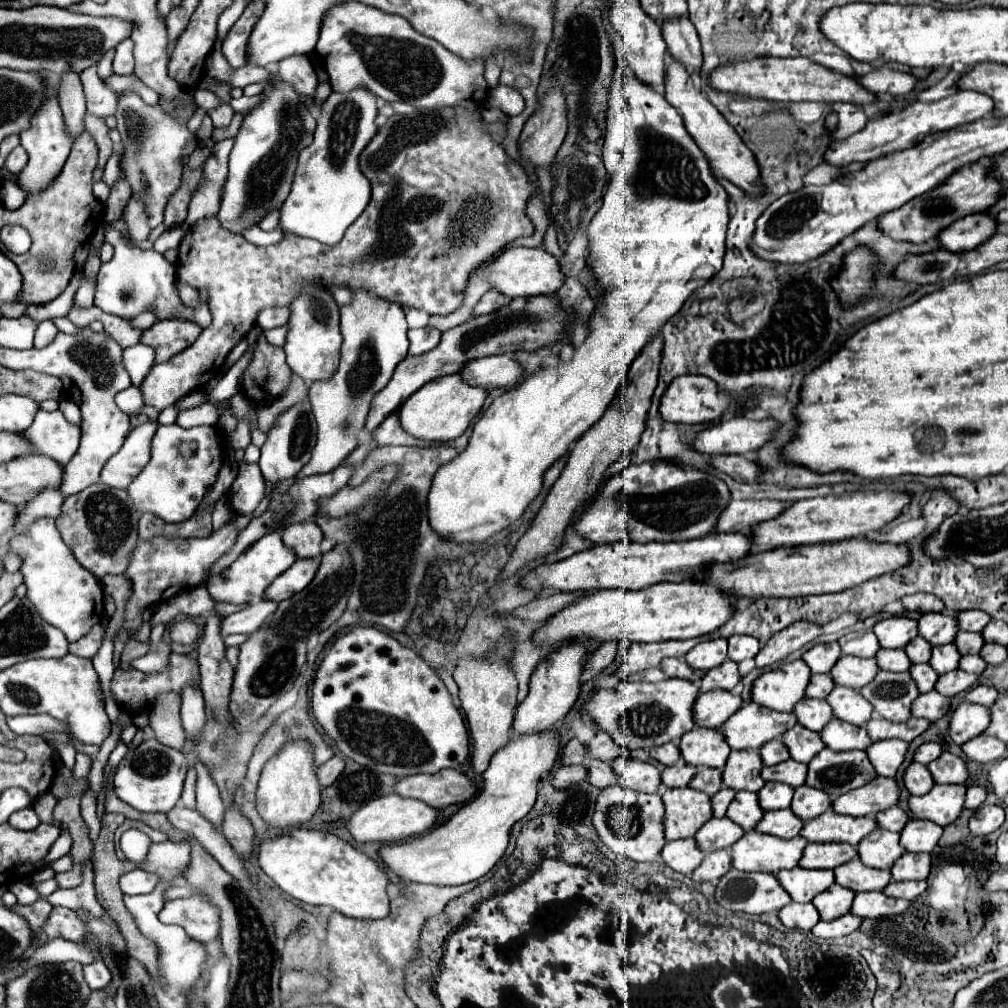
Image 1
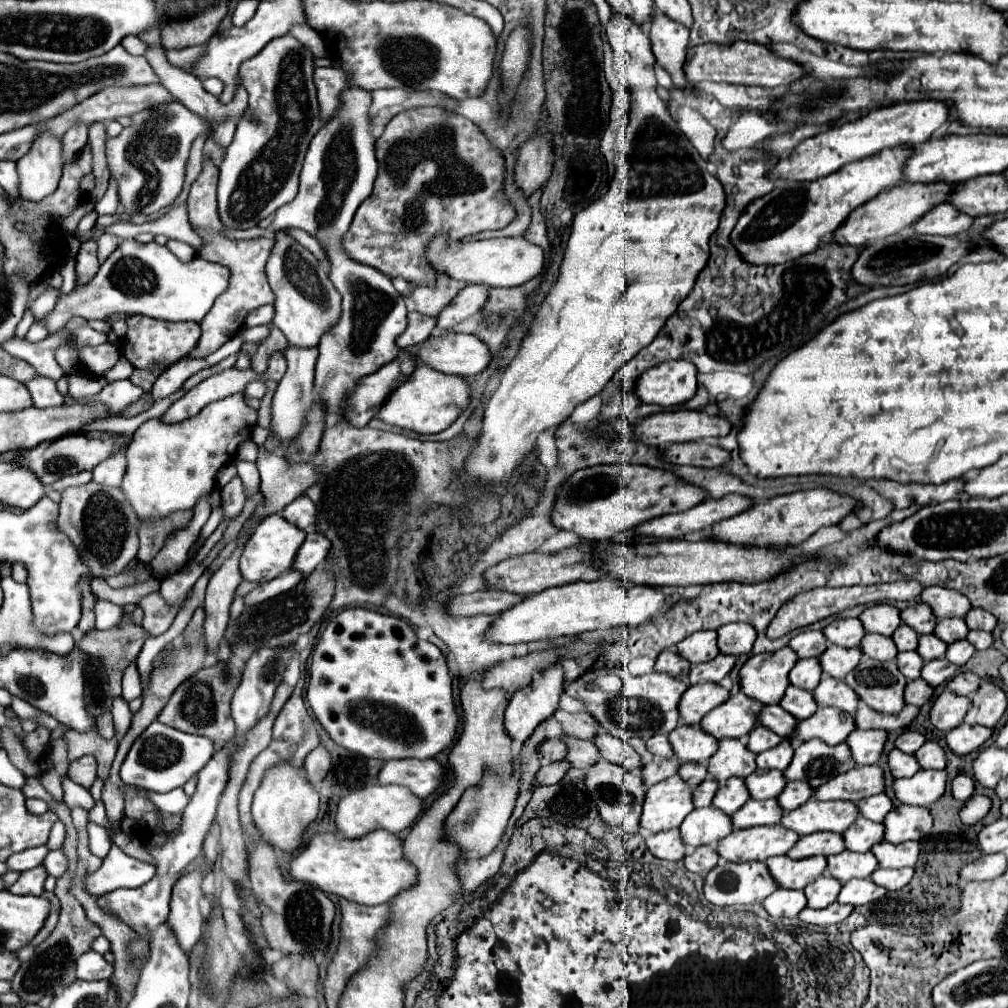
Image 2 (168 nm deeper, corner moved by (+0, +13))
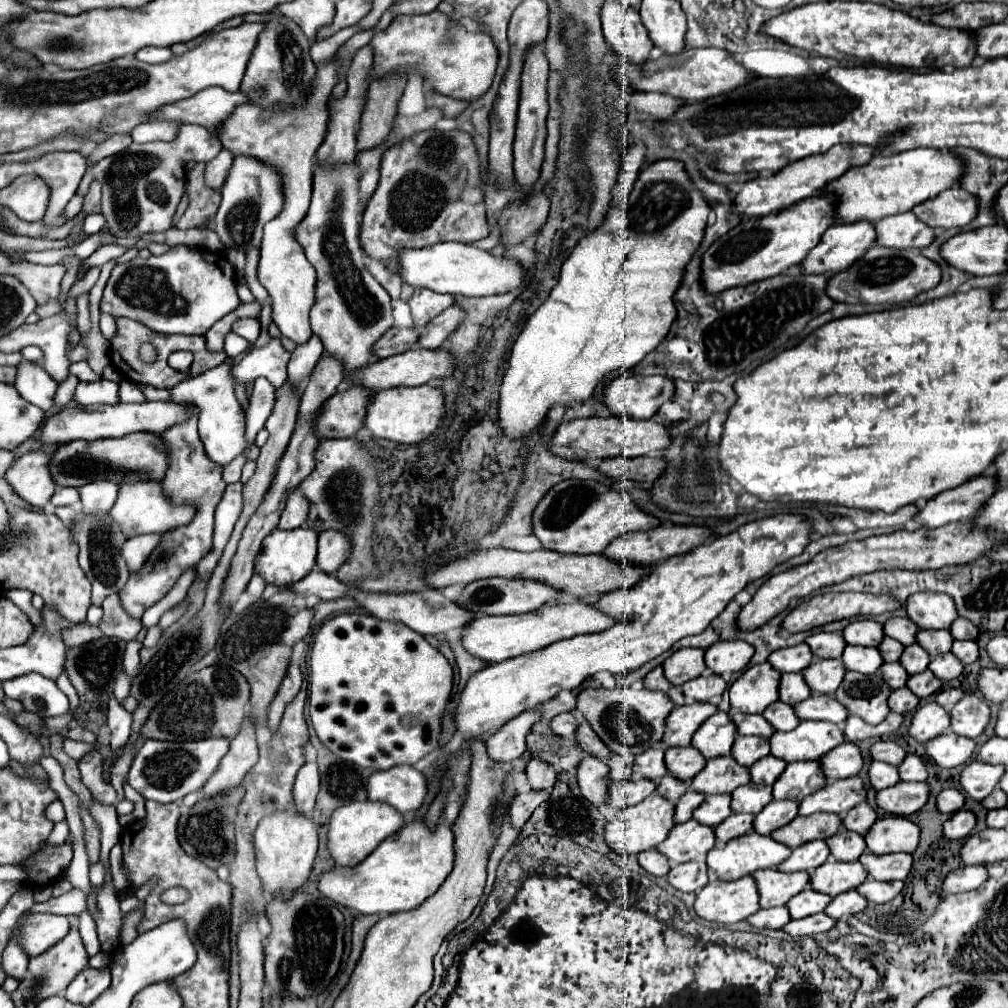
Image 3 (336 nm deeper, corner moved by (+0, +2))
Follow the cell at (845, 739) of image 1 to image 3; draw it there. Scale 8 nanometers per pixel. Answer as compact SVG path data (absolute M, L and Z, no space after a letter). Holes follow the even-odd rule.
M804 720L790 732L776 732L770 738L770 746L776 758L782 758L784 762L798 762L820 760L844 740L844 732L838 724Z

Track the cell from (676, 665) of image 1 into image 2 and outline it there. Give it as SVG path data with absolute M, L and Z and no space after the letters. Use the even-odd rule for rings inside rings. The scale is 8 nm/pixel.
M666 649L658 655L654 671L660 673L668 673L672 677L676 677L678 681L688 681L688 671L690 671L690 663L682 657L678 657L678 653L674 649Z

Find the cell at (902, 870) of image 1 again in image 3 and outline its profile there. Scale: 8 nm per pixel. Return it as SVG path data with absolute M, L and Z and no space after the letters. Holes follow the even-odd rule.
M866 850L860 856L862 866L874 880L890 882L890 880L906 880L912 868L912 854L898 854L898 856L878 856Z

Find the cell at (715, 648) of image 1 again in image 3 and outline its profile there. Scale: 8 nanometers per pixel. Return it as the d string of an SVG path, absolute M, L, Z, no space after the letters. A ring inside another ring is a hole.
M680 648L670 658L664 660L664 674L674 686L682 686L684 682L696 678L706 672L704 650L700 648Z

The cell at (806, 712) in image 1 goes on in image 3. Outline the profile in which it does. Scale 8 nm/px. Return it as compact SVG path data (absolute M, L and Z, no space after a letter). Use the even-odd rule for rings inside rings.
M780 700L774 702L774 704L770 704L770 708L766 708L762 716L766 716L766 720L774 728L778 728L780 732L790 732L790 730L794 730L800 724L798 714L794 712L794 706L782 704Z

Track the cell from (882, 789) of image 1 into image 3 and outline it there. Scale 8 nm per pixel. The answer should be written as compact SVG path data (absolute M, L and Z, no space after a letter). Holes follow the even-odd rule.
M858 776L846 780L832 780L826 784L826 788L804 798L800 802L798 814L810 816L814 812L834 812L844 816L848 810L862 804L864 800L866 800L866 786Z

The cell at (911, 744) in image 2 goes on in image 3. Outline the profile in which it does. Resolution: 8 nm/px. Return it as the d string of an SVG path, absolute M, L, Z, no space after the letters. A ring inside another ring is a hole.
M876 742L870 748L870 756L872 756L872 760L880 760L880 762L898 766L906 758L906 750L896 742Z

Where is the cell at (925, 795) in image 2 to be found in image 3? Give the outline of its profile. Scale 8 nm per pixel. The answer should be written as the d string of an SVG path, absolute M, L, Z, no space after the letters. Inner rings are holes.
M902 782L876 794L878 806L894 816L912 816L926 806L930 786L926 782Z

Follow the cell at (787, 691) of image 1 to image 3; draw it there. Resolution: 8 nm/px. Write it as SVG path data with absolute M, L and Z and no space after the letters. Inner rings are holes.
M770 662L750 666L730 686L730 706L744 714L762 714L778 700L778 680L782 674Z

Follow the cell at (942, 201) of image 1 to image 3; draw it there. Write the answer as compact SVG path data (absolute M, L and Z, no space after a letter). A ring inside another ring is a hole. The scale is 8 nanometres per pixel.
M872 222L834 224L830 226L820 244L810 250L802 262L806 274L828 274L846 270L854 260L862 258L870 246L876 244L876 228Z

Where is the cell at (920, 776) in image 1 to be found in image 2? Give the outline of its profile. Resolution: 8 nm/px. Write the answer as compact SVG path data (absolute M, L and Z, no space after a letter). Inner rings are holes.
M892 749L888 753L888 767L890 767L892 777L896 777L896 779L898 777L910 777L920 769L918 763L914 761L914 755L906 755L898 749Z

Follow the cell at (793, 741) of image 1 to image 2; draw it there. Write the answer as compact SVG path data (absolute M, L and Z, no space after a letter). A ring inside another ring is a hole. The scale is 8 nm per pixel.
M766 705L760 711L758 723L764 725L764 727L768 727L768 729L772 729L782 739L786 739L786 737L790 737L790 729L794 729L794 725L798 723L798 719L790 717L780 705Z

